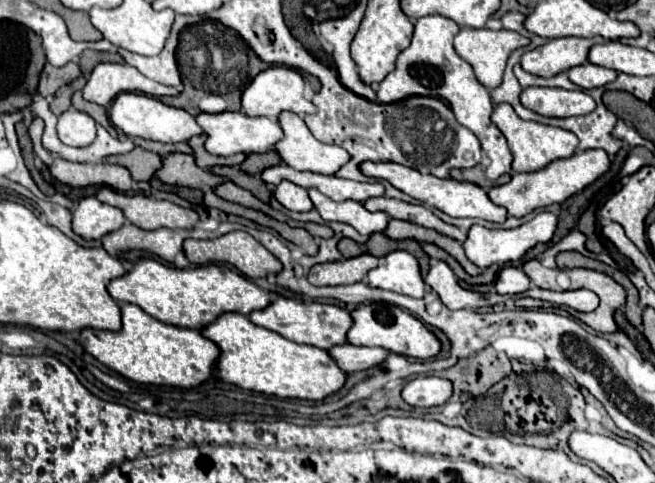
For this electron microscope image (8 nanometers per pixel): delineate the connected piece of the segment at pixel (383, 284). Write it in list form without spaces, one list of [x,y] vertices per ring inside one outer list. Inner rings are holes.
[[[391,251],[381,257],[379,265],[367,273],[367,285],[409,297],[423,297],[425,293],[425,283],[419,277],[419,263],[407,251]]]

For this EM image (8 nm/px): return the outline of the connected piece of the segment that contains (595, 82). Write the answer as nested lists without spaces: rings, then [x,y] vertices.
[[[583,63],[583,65],[577,65],[577,67],[571,67],[567,71],[569,75],[569,81],[575,83],[577,87],[581,89],[595,89],[595,87],[603,87],[607,85],[609,81],[613,81],[617,77],[617,73],[613,69],[607,69],[607,67],[599,67],[599,65],[593,65],[593,63]]]

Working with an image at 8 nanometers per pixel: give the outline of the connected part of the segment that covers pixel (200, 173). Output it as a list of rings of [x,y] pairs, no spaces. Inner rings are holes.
[[[171,153],[163,157],[161,169],[155,173],[155,177],[167,185],[179,185],[179,187],[217,187],[225,179],[219,175],[213,175],[201,167],[195,165],[193,155],[185,153]]]

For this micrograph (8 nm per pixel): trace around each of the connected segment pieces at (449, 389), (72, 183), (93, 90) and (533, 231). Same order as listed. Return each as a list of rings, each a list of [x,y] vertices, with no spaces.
[[[415,377],[403,389],[403,399],[411,407],[443,405],[453,393],[453,383],[443,377]]]
[[[33,119],[29,125],[29,137],[33,141],[33,151],[49,167],[51,175],[69,187],[89,187],[105,185],[115,191],[131,191],[133,179],[125,167],[119,165],[97,165],[97,163],[67,163],[65,159],[53,159],[41,145],[43,121]]]
[[[99,63],[93,69],[87,85],[83,87],[83,99],[105,107],[113,101],[115,95],[123,91],[139,91],[155,97],[179,93],[175,87],[165,87],[157,81],[147,79],[127,63]]]
[[[543,211],[543,213],[535,215],[529,223],[525,223],[521,227],[515,227],[515,229],[487,229],[487,227],[481,227],[481,225],[473,225],[467,233],[463,249],[465,249],[467,259],[471,263],[475,263],[479,269],[487,269],[493,263],[505,267],[509,263],[519,261],[535,243],[547,243],[553,237],[555,227],[557,227],[557,215],[549,213],[549,211]]]

